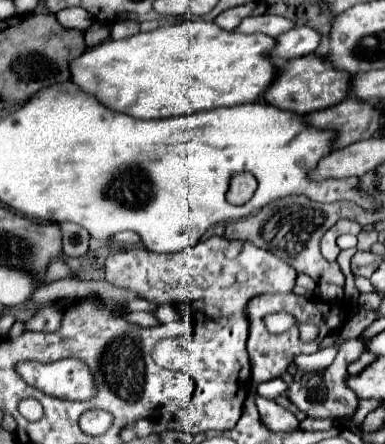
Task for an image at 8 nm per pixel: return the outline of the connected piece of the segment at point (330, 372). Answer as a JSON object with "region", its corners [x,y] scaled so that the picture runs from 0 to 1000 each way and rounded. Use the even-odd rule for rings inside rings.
{"region":[[[894,764],[878,782],[878,800],[862,813],[862,822],[852,822],[842,836],[816,840],[810,849],[800,849],[795,858],[774,858],[753,867],[748,881],[748,899],[795,935],[805,939],[852,939],[852,944],[888,944],[904,935],[919,935],[930,921],[930,894],[894,867],[894,849],[899,849],[899,822],[919,809],[930,809],[951,786],[940,782],[940,764]]]}

